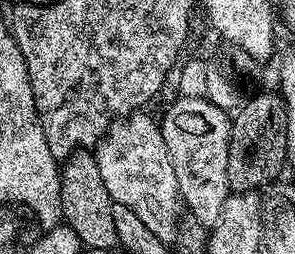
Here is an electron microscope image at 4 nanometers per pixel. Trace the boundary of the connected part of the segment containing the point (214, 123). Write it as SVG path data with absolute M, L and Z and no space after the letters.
M205 97L176 98L176 101L164 112L164 120L159 121L162 138L166 142L166 150L170 162L174 166L174 174L178 178L178 190L183 207L191 216L198 218L206 226L214 225L222 214L222 206L226 206L226 198L230 195L228 187L228 130L230 116L225 109L214 106Z

